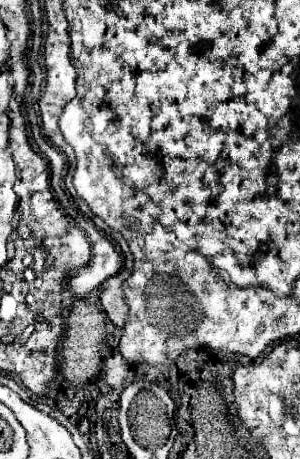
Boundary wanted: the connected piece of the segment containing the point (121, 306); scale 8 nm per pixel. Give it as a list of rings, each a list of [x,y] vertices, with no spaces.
[[[113,230],[113,234],[109,234],[123,250],[123,268],[119,270],[119,274],[115,274],[115,278],[109,278],[103,284],[103,292],[101,292],[101,304],[105,314],[109,316],[109,320],[115,326],[123,326],[125,324],[125,314],[127,314],[127,306],[125,306],[125,294],[123,294],[123,282],[129,278],[129,274],[133,272],[133,254],[127,248],[127,242],[123,240],[123,236],[119,232]]]

